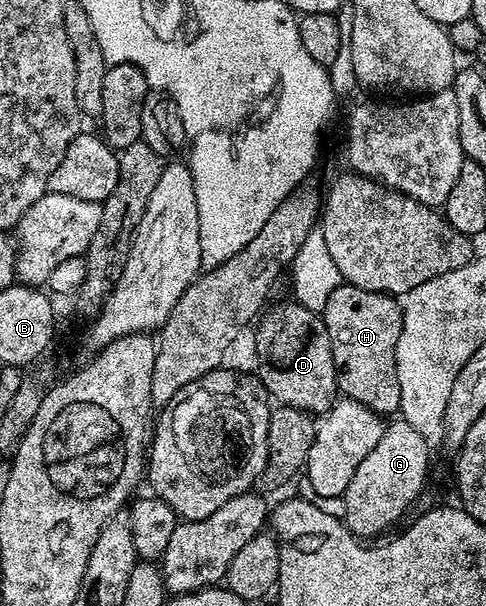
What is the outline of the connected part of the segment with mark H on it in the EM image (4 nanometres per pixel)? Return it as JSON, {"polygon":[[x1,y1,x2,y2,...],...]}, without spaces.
{"polygon":[[345,282,330,293,322,312,334,353,337,392,377,411,381,417,395,416,400,409,402,389,398,385,396,350,403,316,404,308,397,296,358,289]]}

